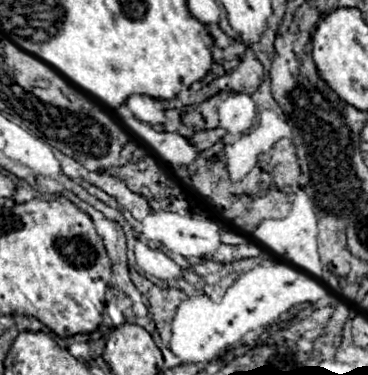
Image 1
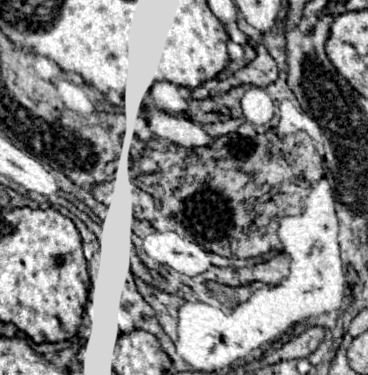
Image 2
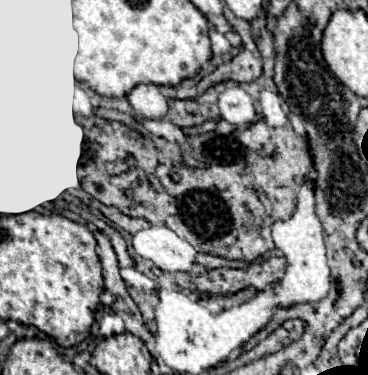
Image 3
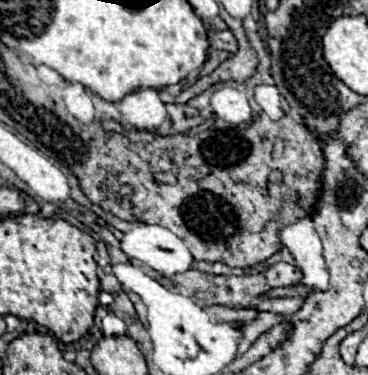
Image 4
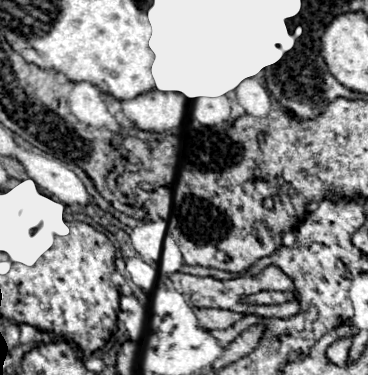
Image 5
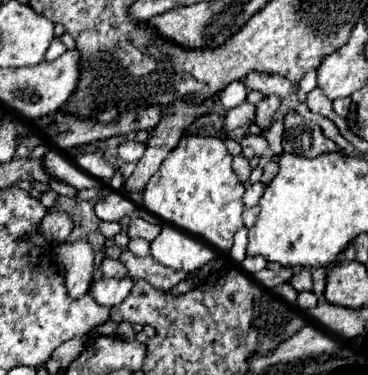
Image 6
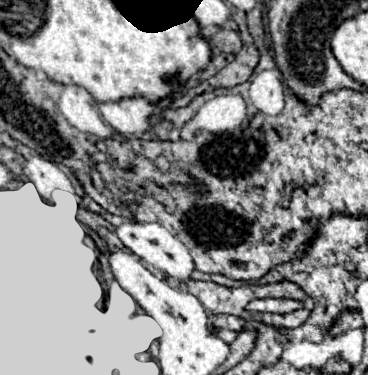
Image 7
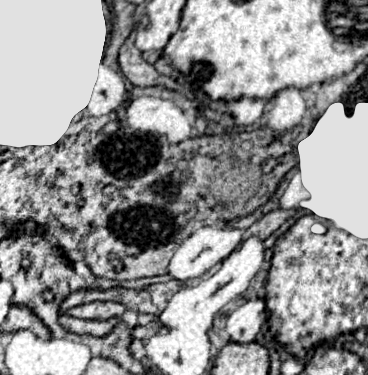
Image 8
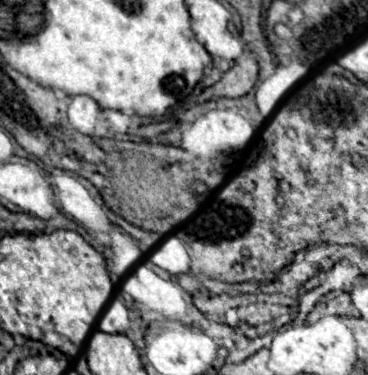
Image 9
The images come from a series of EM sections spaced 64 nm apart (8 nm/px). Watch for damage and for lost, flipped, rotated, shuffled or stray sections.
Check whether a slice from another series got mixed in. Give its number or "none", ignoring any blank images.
6

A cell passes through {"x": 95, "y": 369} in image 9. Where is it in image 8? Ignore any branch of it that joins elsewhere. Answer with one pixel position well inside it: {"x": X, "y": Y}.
{"x": 240, "y": 368}

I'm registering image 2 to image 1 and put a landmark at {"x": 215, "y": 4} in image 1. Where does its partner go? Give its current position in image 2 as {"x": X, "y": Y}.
{"x": 233, "y": 2}

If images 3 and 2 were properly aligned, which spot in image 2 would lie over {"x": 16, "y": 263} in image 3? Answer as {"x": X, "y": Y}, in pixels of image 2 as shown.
{"x": 8, "y": 259}

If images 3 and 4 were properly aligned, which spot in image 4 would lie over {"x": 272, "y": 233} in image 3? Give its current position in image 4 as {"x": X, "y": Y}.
{"x": 274, "y": 233}

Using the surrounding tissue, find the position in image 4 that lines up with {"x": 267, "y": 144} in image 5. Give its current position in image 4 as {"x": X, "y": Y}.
{"x": 284, "y": 144}

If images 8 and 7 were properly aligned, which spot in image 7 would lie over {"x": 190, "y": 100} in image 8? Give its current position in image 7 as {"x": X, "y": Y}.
{"x": 176, "y": 108}

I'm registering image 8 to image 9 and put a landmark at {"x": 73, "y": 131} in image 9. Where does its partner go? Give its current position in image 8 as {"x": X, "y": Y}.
{"x": 300, "y": 125}

